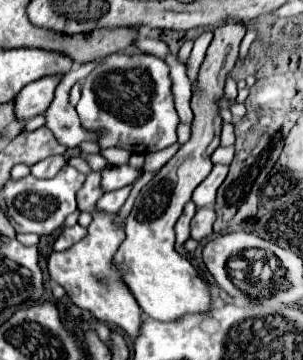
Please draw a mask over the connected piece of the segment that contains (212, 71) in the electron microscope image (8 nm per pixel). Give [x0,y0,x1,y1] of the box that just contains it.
[115,20,247,322]

